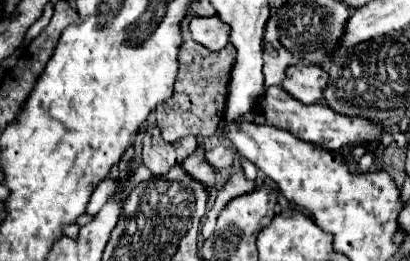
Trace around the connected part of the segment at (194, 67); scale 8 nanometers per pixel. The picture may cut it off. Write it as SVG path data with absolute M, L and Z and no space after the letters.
M185 40L179 52L179 74L175 82L175 92L171 100L159 104L155 108L157 126L161 128L161 136L167 142L175 142L183 136L211 136L215 134L217 126L225 114L225 98L227 98L227 84L229 74L235 62L235 46L227 44L219 52L205 50L201 44L193 40Z

